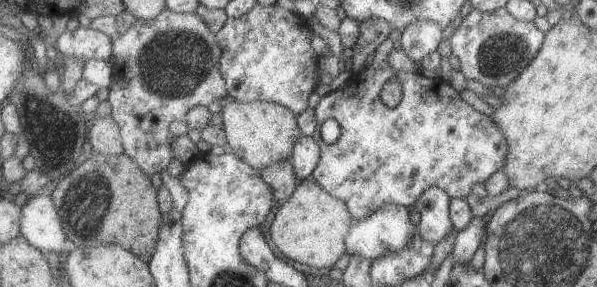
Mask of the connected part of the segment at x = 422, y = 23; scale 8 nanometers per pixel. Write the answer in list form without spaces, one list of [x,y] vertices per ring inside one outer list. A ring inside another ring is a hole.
[[[418,19],[403,31],[403,49],[416,62],[437,51],[443,43],[443,28],[439,23],[428,19]]]

